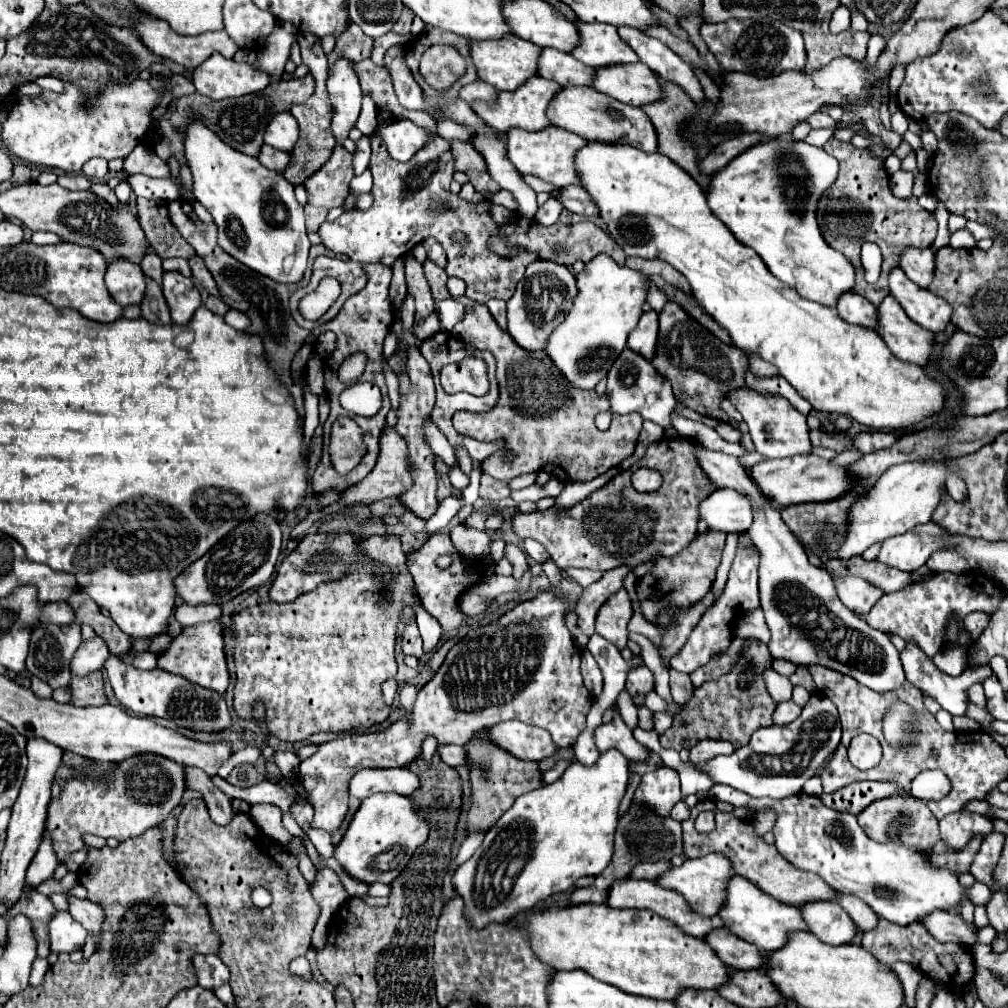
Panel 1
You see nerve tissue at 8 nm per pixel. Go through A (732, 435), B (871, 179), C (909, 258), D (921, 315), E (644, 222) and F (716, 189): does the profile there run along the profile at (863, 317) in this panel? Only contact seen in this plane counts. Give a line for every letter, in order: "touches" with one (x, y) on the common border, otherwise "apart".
A: apart
B: touches (865, 298)
C: apart
D: apart
E: touches (853, 323)
F: touches (841, 295)

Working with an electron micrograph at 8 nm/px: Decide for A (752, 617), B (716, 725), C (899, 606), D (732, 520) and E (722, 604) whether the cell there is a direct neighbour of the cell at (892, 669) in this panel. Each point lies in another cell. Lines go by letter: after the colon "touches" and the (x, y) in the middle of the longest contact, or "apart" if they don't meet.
A: touches (766, 624)
B: touches (769, 653)
C: touches (875, 627)
D: touches (748, 497)
E: touches (757, 567)

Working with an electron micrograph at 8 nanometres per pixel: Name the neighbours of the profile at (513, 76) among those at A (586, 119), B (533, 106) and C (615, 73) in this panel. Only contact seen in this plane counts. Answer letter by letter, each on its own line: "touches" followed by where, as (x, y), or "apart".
A: apart
B: touches (518, 86)
C: apart

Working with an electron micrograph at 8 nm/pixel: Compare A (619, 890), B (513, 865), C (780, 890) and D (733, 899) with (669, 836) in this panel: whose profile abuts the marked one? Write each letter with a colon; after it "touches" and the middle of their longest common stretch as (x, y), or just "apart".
A: touches (612, 886)
B: touches (612, 850)
C: touches (682, 840)
D: apart

